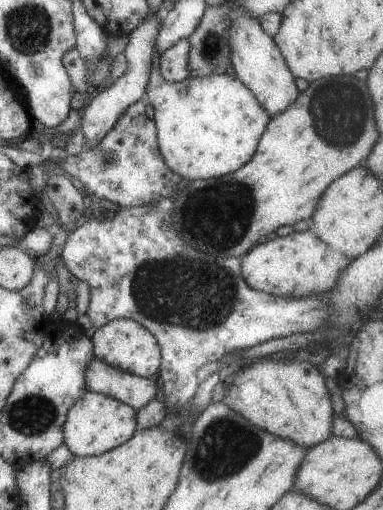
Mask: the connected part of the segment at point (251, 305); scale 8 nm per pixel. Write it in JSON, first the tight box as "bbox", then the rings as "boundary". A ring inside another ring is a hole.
{"bbox":[59,198,329,406],"boundary":[[[161,198],[155,205],[140,205],[130,208],[119,207],[110,218],[104,220],[101,218],[91,218],[85,224],[69,229],[67,238],[61,246],[59,256],[61,257],[61,262],[66,266],[73,279],[78,281],[84,280],[89,286],[90,297],[86,314],[91,322],[92,330],[100,328],[100,326],[112,319],[132,319],[144,326],[150,334],[154,335],[154,338],[158,341],[160,347],[159,353],[161,354],[159,358],[159,369],[155,375],[155,380],[158,383],[159,397],[162,398],[165,406],[166,403],[168,405],[174,404],[174,406],[182,406],[192,398],[199,384],[194,373],[202,364],[216,362],[226,353],[260,344],[270,338],[280,338],[281,336],[284,338],[284,336],[302,332],[317,334],[329,316],[329,306],[327,305],[329,298],[326,293],[298,298],[277,297],[250,288],[239,273],[241,257],[219,257],[209,254],[204,256],[202,252],[198,252],[198,250],[189,247],[188,244],[176,234],[176,231],[170,224],[172,211],[173,199]]]}

